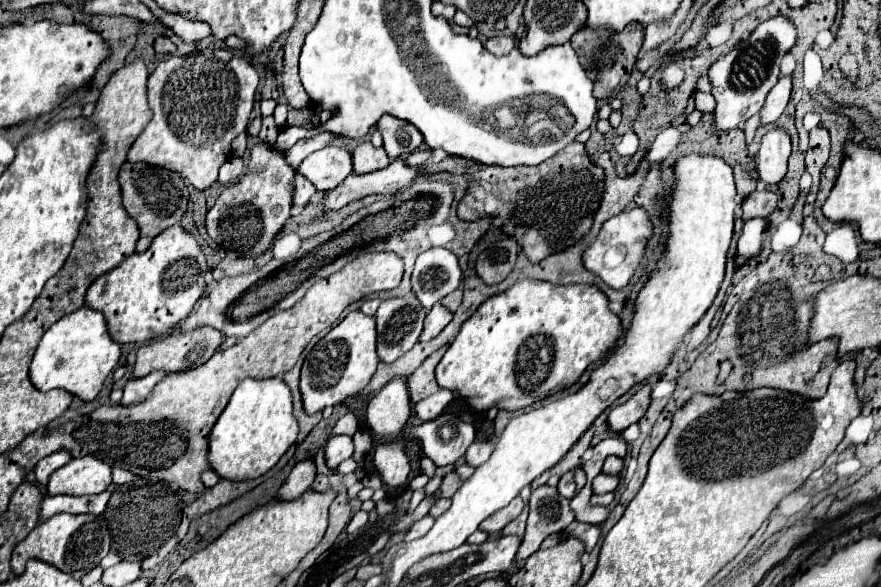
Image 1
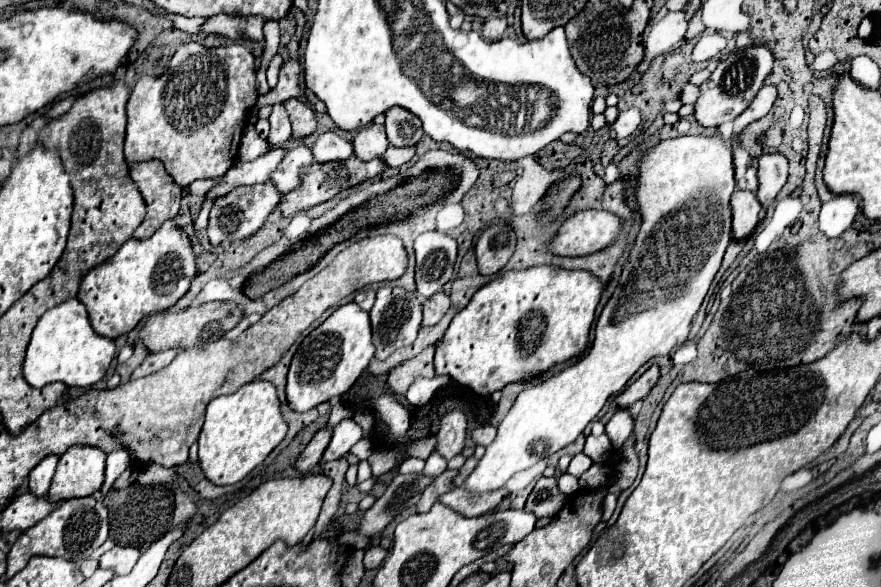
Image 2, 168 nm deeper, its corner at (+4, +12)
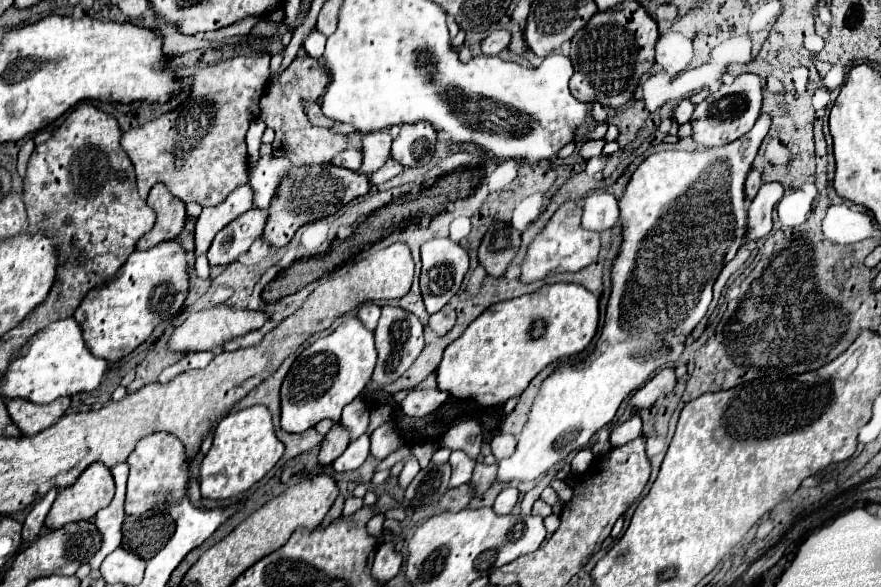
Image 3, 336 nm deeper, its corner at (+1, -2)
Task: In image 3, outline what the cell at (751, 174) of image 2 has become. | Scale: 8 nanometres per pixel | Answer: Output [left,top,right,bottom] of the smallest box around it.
[745,170,763,200]

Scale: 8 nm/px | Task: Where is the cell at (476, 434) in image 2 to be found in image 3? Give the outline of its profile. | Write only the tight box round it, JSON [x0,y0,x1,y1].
[491,434,517,460]

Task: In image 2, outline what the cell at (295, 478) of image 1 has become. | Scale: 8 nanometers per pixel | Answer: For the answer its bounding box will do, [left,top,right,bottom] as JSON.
[296,428,330,474]

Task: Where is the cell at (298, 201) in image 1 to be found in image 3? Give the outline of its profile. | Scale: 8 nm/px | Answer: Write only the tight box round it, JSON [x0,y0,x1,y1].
[249,156,291,210]

